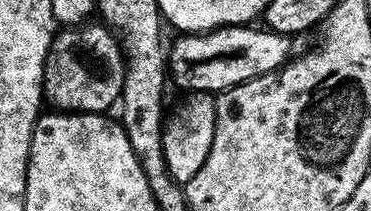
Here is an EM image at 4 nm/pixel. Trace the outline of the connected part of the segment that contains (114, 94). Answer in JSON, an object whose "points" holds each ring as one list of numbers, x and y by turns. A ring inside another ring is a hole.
{"points":[[87,22,81,26,66,26,55,35,54,44,50,47,50,57,46,59,46,79,42,81,42,91,44,93,44,100,51,109,61,110,64,112,100,112,103,114,109,113,110,107,119,103,122,95,122,87,124,86,124,74,126,73,126,58,122,54,121,43,113,31,105,23]]}

